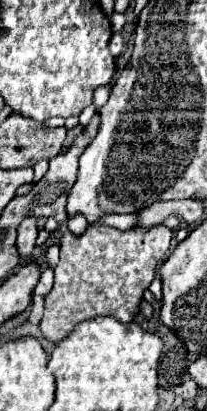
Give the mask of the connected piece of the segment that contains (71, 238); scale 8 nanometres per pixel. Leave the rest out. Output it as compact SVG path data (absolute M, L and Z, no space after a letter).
M89 225L87 231L77 237L67 231L61 237L61 259L55 267L55 285L45 297L45 315L41 319L43 335L59 343L77 323L97 315L111 315L123 323L133 321L143 291L153 281L157 265L171 249L171 239L173 231L165 225L129 231Z

